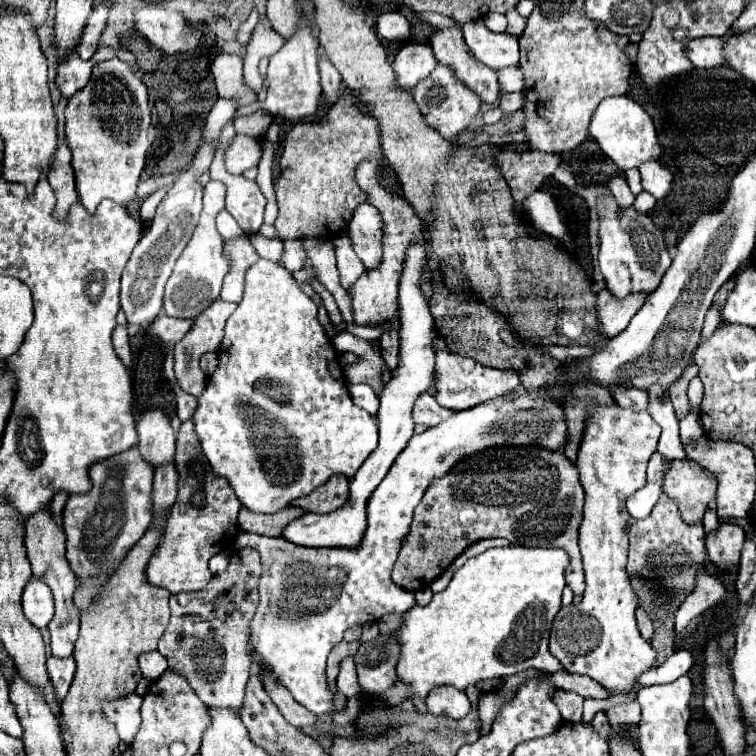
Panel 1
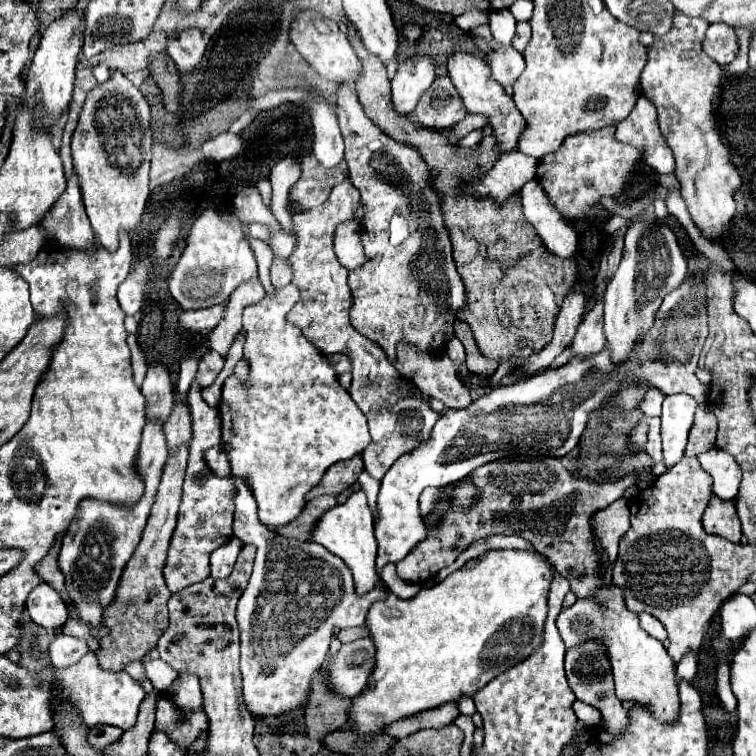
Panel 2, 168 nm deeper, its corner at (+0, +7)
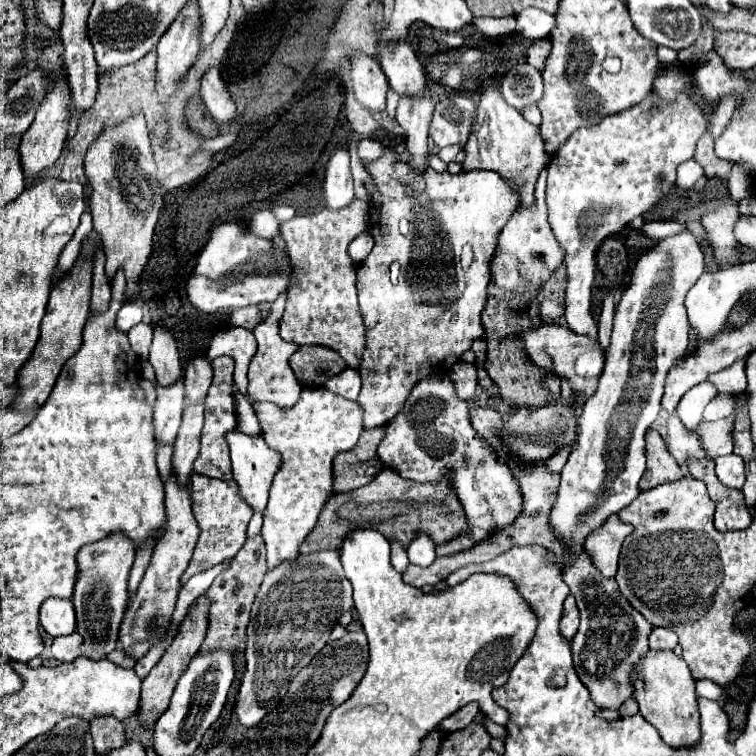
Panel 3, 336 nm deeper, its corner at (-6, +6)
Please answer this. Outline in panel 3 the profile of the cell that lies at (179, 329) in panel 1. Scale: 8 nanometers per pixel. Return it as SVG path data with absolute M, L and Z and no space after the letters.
M250 305L250 307L242 307L238 311L234 311L230 315L230 323L236 325L236 327L246 327L248 331L254 331L254 327L264 321L262 313L260 313L260 307L256 305Z

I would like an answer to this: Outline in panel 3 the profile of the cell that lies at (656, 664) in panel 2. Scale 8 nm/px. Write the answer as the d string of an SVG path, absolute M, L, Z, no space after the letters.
M650 651L632 671L634 697L640 705L640 715L656 727L666 745L694 747L700 741L700 713L696 681L692 679L684 659L674 651Z

